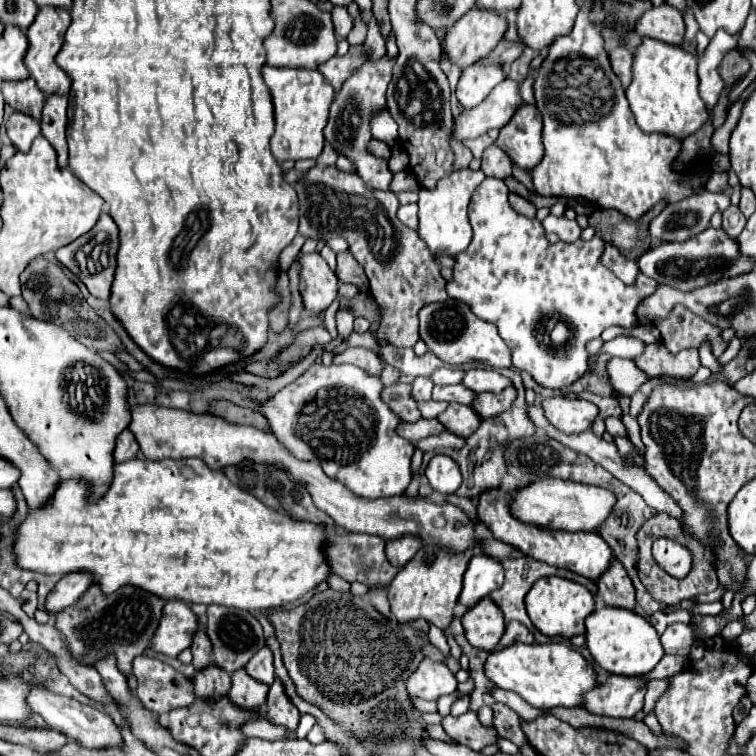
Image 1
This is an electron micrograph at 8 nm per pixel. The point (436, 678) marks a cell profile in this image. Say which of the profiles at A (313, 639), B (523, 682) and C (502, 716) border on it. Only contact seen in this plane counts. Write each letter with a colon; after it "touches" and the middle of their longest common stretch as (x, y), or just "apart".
A: touches (410, 675)
B: apart
C: apart

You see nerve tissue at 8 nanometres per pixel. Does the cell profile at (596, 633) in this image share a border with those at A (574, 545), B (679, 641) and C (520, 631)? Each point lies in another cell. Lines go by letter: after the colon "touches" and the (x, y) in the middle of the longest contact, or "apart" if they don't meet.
A: apart
B: touches (661, 644)
C: apart

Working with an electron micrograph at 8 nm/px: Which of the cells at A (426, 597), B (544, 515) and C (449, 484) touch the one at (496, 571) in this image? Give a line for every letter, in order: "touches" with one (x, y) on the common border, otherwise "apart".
A: touches (463, 575)
B: apart
C: apart

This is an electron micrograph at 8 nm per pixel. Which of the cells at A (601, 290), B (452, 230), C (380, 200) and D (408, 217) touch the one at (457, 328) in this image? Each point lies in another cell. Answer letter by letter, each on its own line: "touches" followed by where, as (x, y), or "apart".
A: touches (488, 322)
B: apart
C: touches (423, 307)
D: apart

